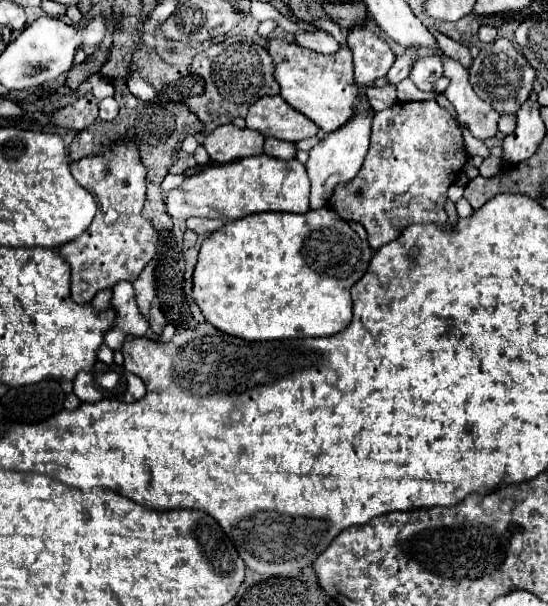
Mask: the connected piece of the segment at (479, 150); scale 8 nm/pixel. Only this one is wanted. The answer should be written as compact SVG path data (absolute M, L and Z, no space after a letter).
M457 121L457 125L459 125L461 133L463 133L463 141L465 141L465 149L467 149L467 153L469 153L469 155L489 157L489 149L485 147L485 143L483 143L483 141L479 141L479 139L475 139L475 137L469 133L469 129L465 129L459 121Z

